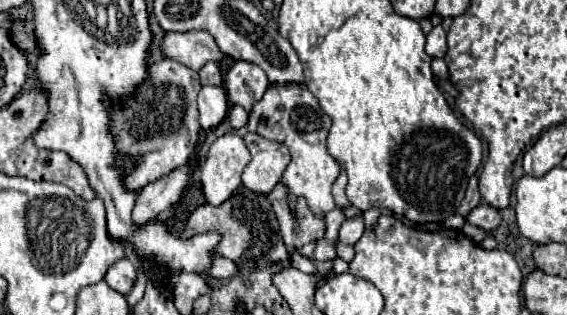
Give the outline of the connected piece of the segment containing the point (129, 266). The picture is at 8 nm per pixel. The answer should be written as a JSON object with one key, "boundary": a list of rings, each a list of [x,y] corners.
{"boundary":[[[124,257],[124,259],[116,261],[116,263],[108,269],[104,281],[106,281],[112,289],[116,289],[118,293],[128,295],[128,293],[132,291],[134,281],[136,281],[136,265]]]}

